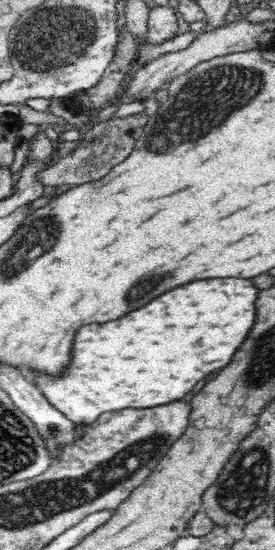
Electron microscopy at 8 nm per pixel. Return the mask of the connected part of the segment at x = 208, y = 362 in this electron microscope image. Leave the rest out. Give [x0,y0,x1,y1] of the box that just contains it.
[34,278,258,425]

